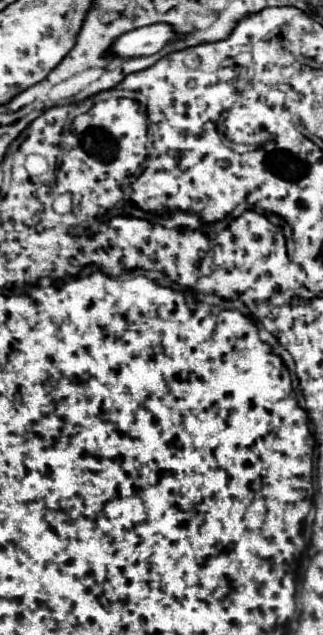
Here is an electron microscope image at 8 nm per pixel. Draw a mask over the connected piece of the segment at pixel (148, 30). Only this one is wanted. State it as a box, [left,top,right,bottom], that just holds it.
[112,23,180,57]

